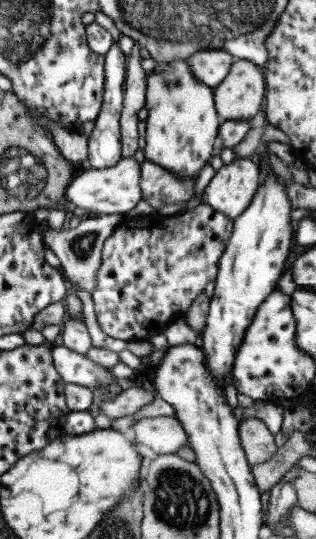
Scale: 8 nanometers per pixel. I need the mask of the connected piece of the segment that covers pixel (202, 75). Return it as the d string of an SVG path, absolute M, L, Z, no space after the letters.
M209 50L194 53L185 63L190 66L192 75L200 83L215 88L228 75L236 59L223 50Z

